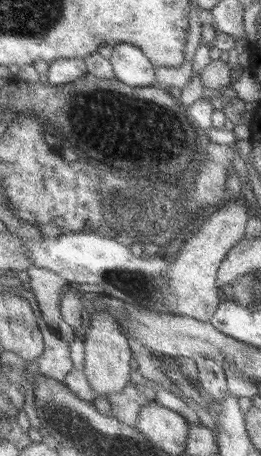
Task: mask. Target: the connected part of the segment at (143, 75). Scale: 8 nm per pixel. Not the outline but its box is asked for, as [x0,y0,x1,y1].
[110,43,157,88]

